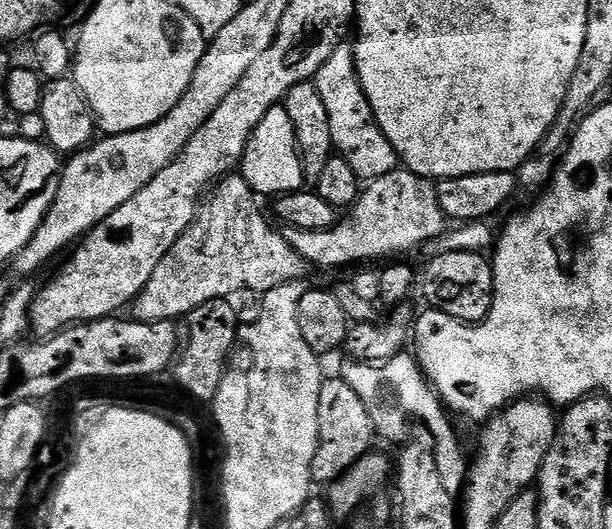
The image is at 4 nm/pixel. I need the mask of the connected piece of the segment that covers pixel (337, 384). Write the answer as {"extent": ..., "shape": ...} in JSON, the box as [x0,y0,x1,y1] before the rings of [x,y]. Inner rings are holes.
{"extent":[311,378,378,486],"shape":[[[340,378],[326,379],[321,385],[319,422],[319,446],[311,462],[313,482],[317,486],[328,480],[340,481],[346,472],[350,472],[364,456],[369,455],[374,447],[373,438],[378,435],[377,428],[372,424],[371,414],[363,404],[363,398],[359,398],[359,394],[355,394],[355,390],[351,390],[351,386],[347,386],[347,382]]]}

